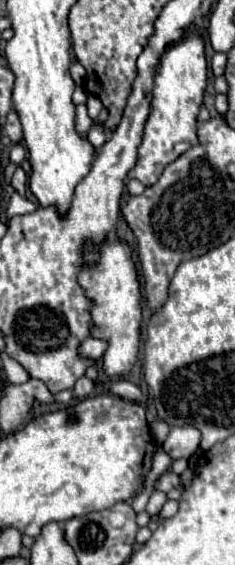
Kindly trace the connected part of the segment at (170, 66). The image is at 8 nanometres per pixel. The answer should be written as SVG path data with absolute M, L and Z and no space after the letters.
M188 33L180 43L176 43L176 47L170 47L162 55L158 75L154 79L152 111L144 127L142 145L138 149L138 163L128 173L128 179L138 179L144 187L154 185L168 163L176 161L184 151L198 143L196 117L206 89L206 73L204 41L200 33Z

